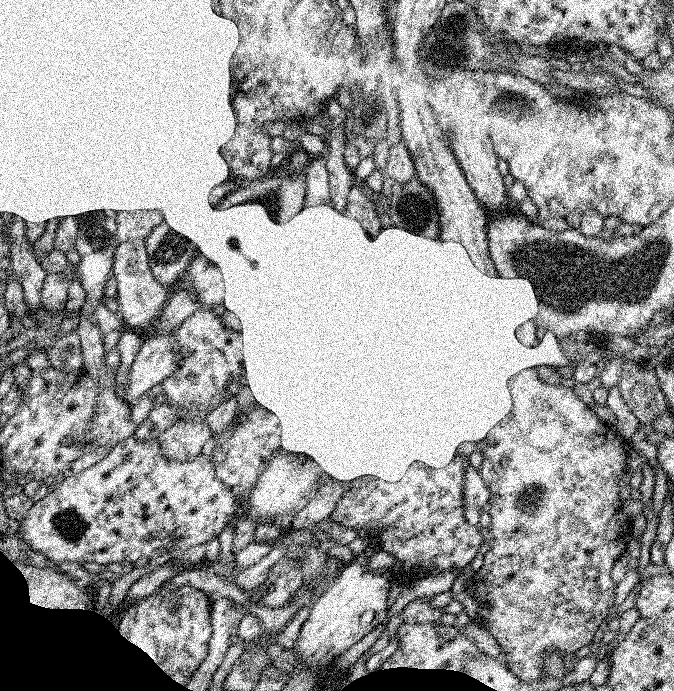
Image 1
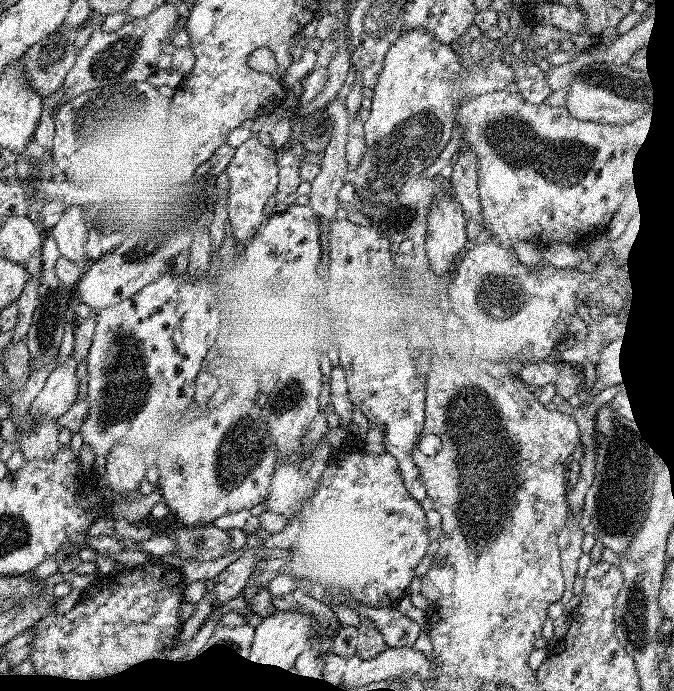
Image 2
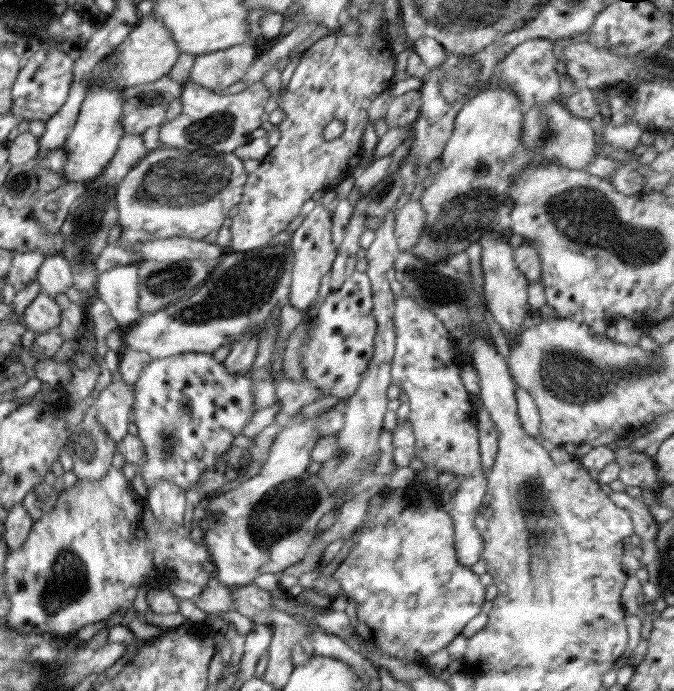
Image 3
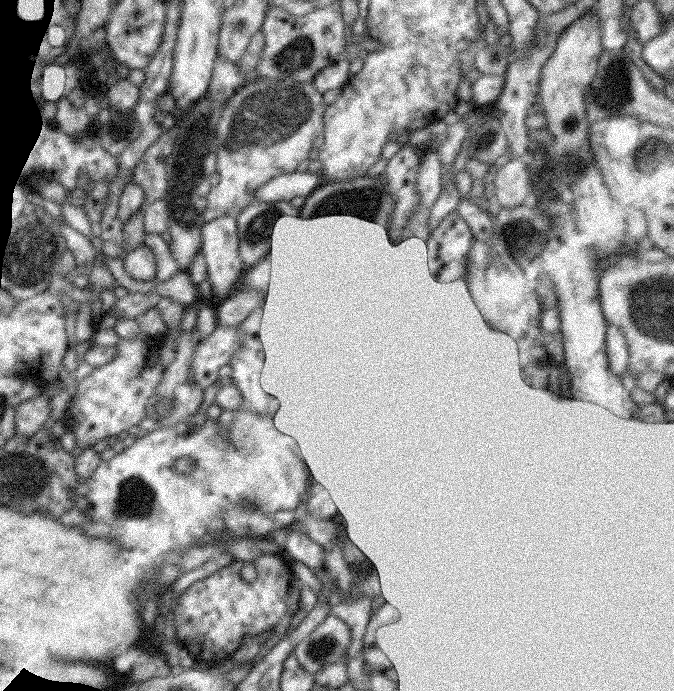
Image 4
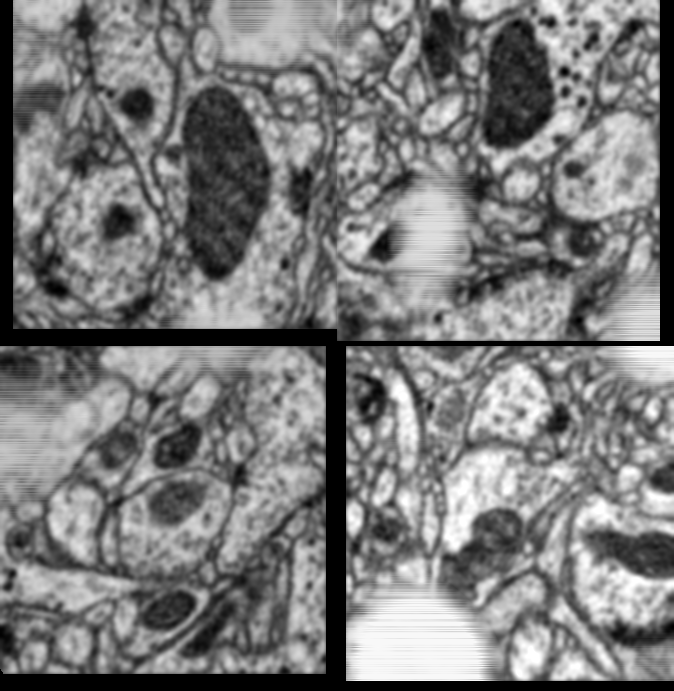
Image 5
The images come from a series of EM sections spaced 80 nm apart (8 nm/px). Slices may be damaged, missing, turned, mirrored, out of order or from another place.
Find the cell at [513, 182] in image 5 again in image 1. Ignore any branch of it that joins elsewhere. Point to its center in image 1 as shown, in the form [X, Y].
[183, 440]

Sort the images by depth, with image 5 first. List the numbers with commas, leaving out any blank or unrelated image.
5, 2, 3, 4, 1

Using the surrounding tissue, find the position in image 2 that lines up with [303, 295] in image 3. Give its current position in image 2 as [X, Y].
[245, 219]

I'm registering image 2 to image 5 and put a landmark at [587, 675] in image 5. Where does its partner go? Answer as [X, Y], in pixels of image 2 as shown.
[499, 279]

